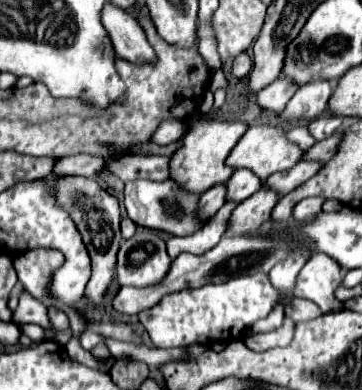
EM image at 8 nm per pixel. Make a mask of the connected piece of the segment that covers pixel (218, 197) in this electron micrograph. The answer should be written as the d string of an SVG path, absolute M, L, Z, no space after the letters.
M217 183L215 187L207 189L199 199L199 215L201 217L215 215L223 207L225 197L227 197L227 185L225 183Z

